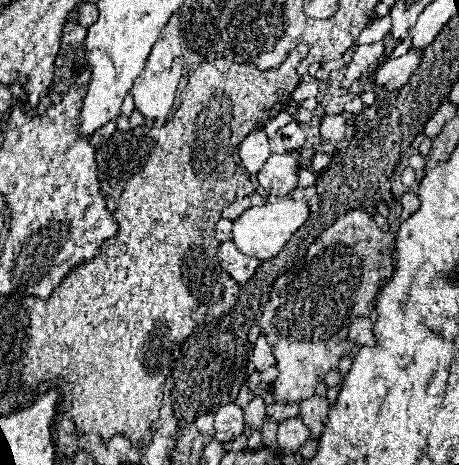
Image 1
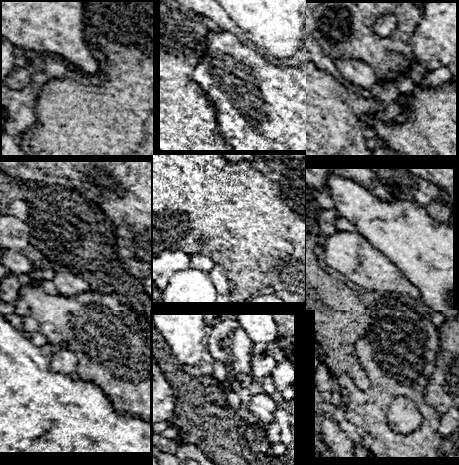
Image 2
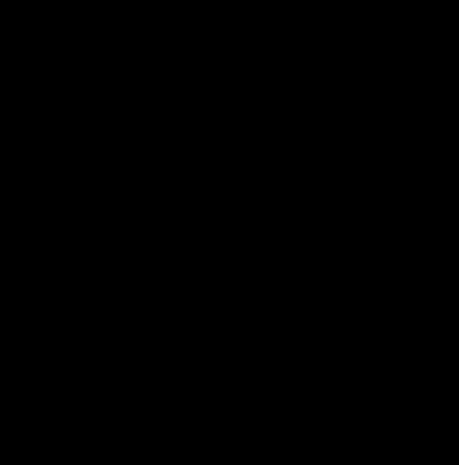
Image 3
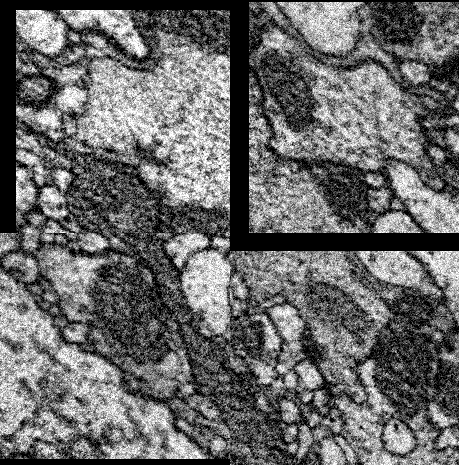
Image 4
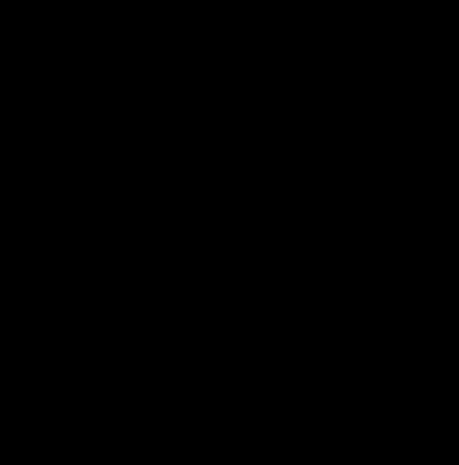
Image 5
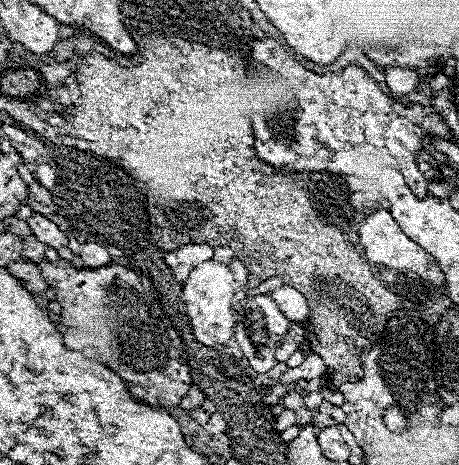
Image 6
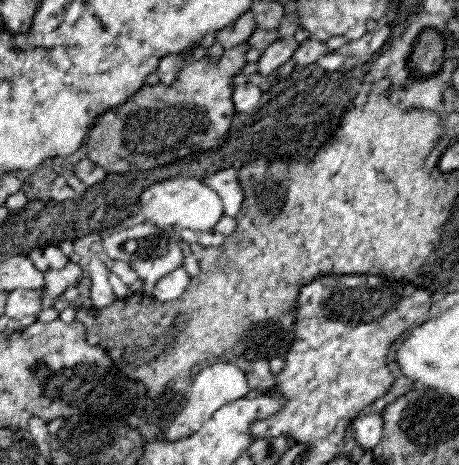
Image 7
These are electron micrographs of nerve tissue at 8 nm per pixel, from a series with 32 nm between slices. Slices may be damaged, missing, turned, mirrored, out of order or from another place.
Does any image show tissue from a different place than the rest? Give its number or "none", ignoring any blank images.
none

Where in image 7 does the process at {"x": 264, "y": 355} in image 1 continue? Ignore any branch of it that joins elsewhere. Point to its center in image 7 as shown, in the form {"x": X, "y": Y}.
{"x": 246, "y": 96}

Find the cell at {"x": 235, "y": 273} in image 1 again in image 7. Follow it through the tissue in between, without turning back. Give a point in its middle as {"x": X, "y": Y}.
{"x": 226, "y": 184}

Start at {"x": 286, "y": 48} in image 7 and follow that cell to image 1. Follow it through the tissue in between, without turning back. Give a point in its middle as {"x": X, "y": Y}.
{"x": 255, "y": 415}

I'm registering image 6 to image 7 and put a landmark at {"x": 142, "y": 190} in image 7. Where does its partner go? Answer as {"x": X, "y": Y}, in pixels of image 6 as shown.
{"x": 203, "y": 346}

